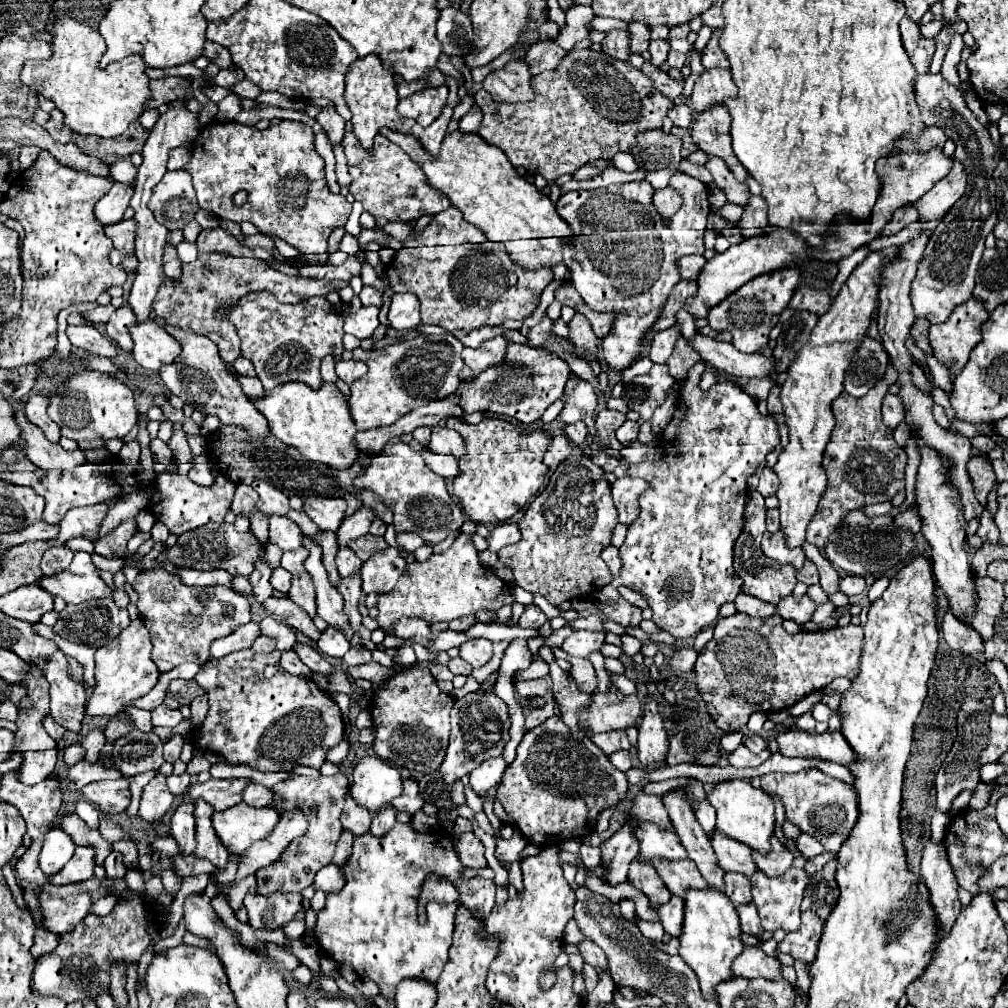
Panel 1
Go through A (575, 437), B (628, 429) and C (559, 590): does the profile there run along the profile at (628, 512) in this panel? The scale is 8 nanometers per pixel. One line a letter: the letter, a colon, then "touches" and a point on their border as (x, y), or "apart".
A: apart
B: apart
C: touches (614, 503)

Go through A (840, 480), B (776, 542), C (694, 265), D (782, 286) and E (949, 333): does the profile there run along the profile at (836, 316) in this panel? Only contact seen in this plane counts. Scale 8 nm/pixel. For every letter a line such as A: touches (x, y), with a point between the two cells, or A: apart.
A: touches (822, 464)
B: touches (785, 542)
C: apart
D: apart
E: apart

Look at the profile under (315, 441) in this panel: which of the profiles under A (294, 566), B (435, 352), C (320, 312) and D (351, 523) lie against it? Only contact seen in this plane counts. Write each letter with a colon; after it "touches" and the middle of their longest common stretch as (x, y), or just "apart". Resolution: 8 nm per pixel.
A: apart
B: touches (350, 415)
C: touches (296, 381)
D: apart

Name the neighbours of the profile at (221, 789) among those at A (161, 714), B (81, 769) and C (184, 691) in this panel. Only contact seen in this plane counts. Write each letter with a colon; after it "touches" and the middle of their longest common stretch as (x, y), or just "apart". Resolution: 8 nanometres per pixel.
A: apart
B: apart
C: apart

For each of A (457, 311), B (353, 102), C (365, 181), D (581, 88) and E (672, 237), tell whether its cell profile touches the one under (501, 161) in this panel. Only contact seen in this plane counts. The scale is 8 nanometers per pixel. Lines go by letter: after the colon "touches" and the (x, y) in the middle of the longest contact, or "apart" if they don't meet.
A: touches (465, 219)
B: touches (393, 129)
C: touches (417, 165)
D: touches (497, 147)
E: touches (563, 220)

